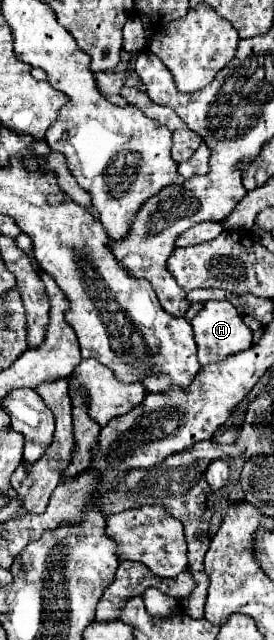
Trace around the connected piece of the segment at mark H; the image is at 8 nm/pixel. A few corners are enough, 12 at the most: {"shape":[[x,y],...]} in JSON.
{"shape":[[205,302],[191,320],[201,364],[253,344],[235,306]]}

